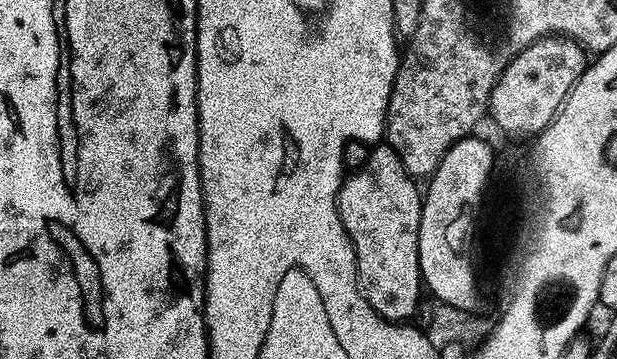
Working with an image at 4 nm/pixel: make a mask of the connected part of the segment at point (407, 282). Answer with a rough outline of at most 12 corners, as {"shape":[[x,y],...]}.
{"shape":[[388,144],[341,180],[356,281],[387,321],[422,294],[422,189]]}

